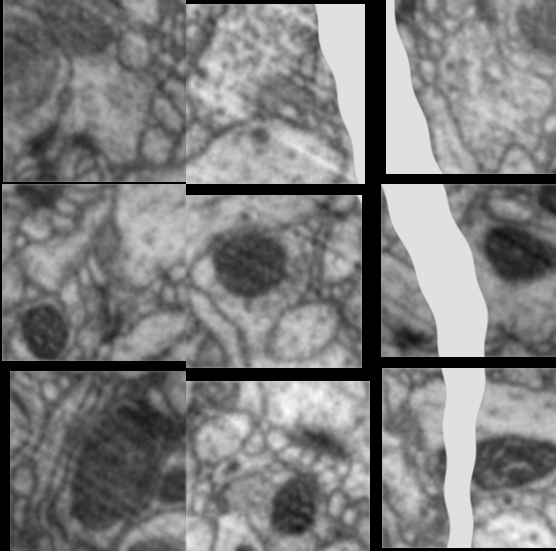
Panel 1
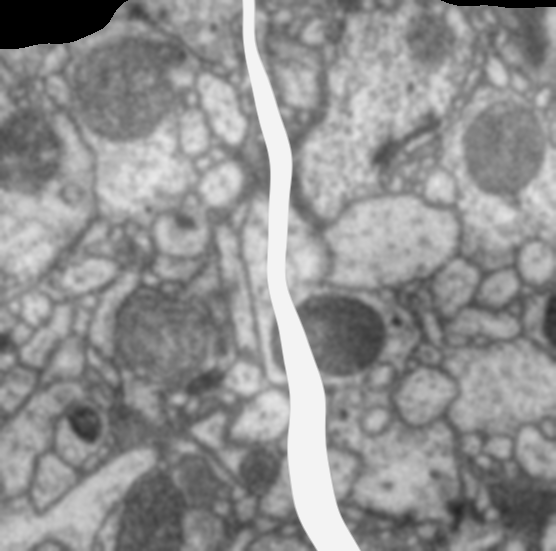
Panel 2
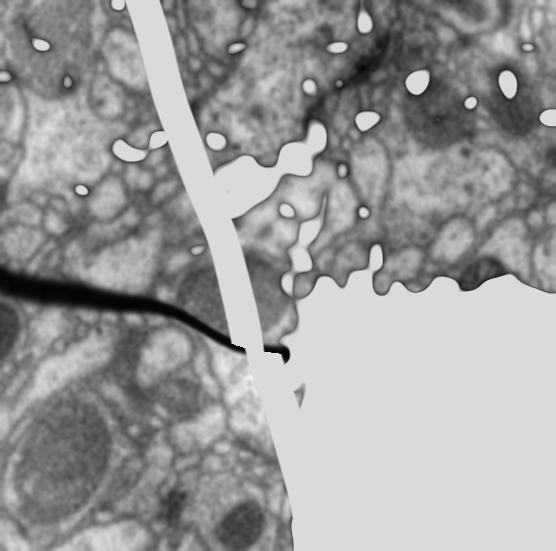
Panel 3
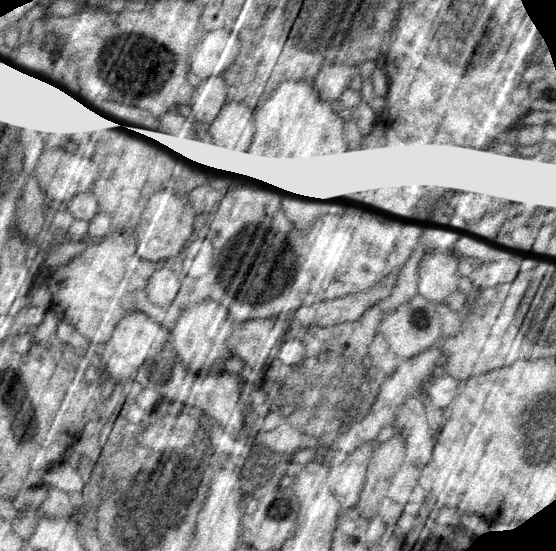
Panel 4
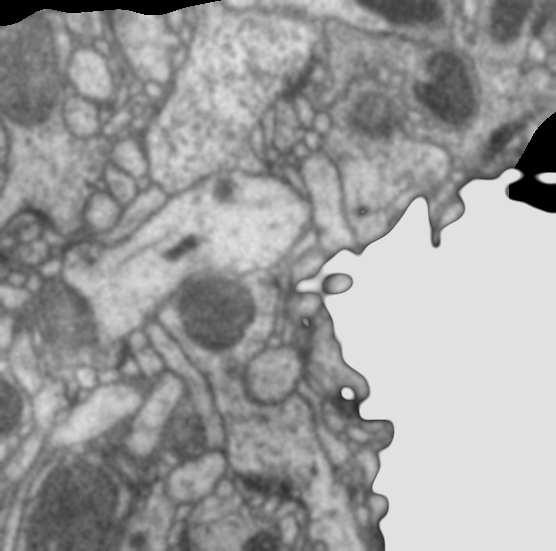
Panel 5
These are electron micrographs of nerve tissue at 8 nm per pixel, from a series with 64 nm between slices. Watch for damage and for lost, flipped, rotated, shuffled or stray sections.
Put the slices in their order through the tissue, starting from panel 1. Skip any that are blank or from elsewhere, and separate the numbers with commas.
1, 5, 3, 2, 4

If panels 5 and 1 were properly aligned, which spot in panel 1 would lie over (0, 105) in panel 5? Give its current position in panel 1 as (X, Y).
(61, 36)

